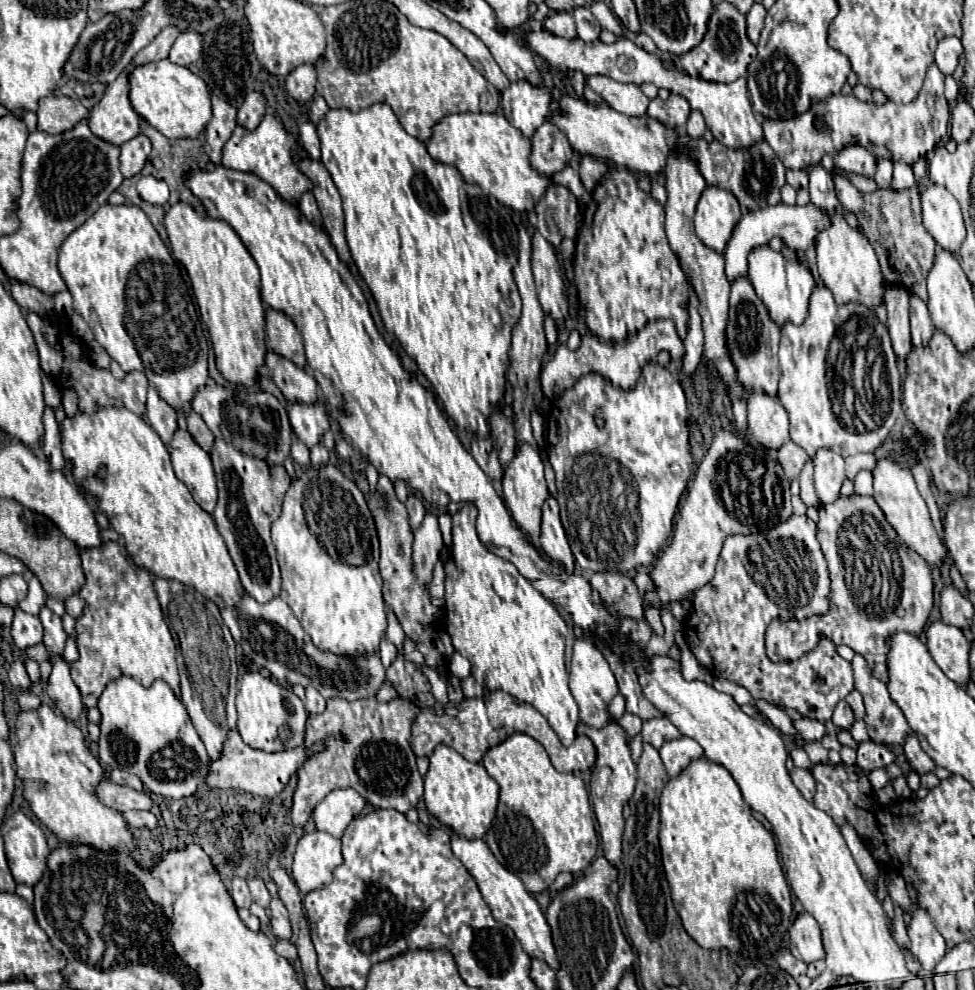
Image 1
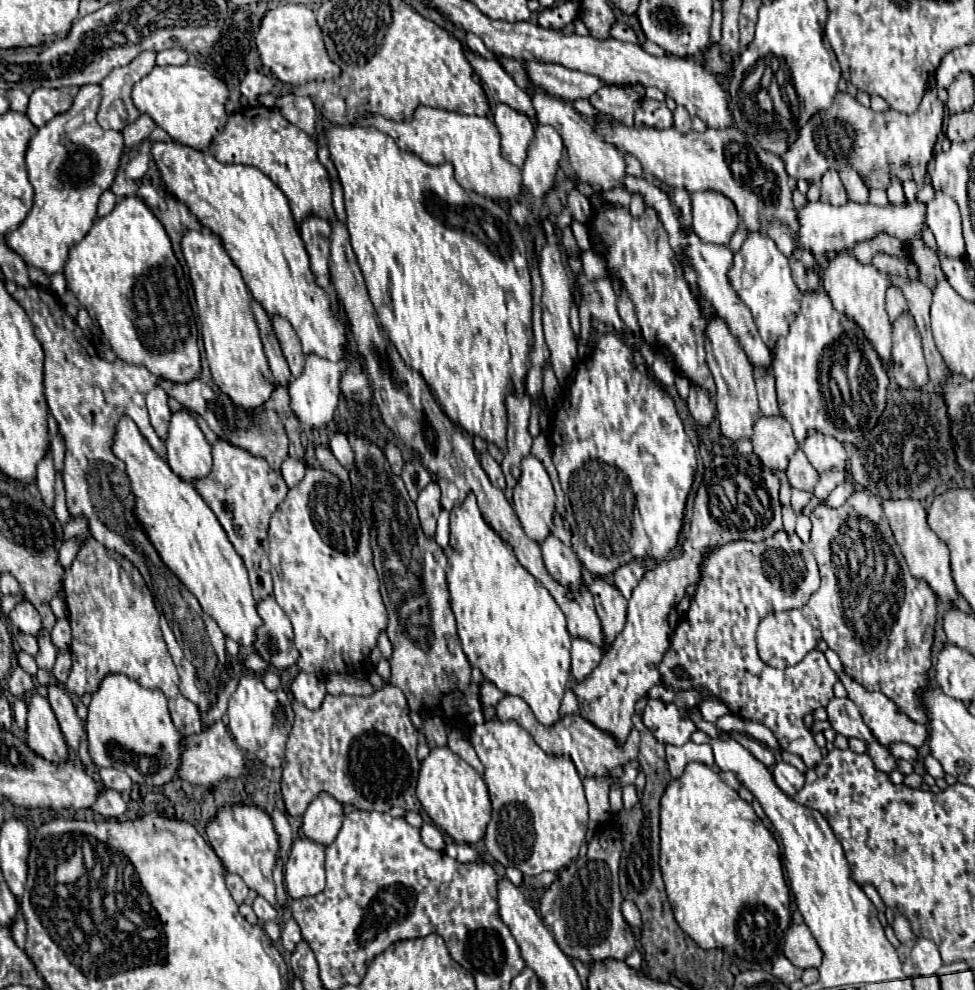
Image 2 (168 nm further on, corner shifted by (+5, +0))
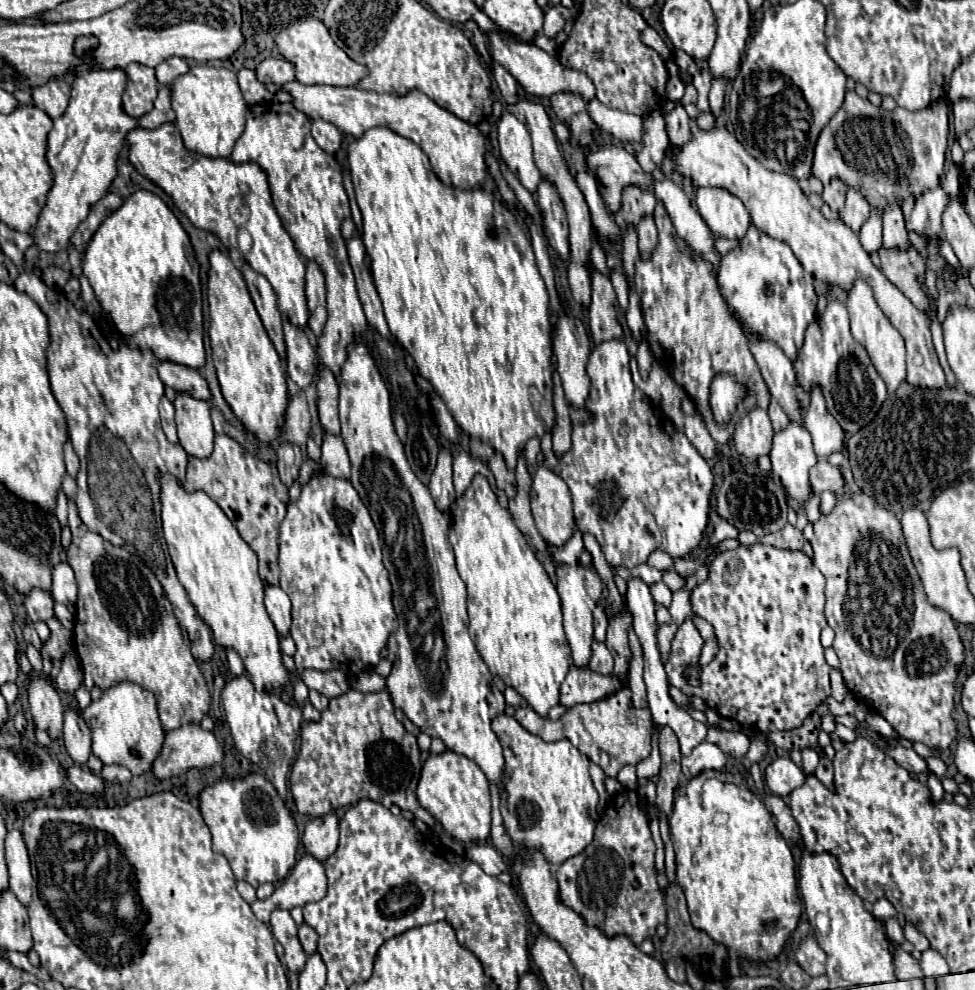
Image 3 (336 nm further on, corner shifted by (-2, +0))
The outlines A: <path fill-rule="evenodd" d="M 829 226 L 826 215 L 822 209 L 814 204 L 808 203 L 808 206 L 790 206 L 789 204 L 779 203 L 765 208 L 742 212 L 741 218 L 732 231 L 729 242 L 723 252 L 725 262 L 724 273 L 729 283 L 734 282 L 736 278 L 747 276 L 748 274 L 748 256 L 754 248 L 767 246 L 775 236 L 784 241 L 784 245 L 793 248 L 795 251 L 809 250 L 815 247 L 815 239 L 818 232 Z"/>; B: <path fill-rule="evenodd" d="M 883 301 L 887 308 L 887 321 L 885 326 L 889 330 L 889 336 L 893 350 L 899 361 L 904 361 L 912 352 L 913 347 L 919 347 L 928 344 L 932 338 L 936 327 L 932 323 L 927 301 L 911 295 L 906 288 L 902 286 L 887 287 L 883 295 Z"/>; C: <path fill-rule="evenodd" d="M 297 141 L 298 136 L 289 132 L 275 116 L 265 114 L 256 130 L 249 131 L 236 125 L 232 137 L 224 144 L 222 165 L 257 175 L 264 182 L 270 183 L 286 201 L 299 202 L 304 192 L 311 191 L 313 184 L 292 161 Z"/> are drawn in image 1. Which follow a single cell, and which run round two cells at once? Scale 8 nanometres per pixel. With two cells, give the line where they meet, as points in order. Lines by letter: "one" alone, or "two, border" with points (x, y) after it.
A: one
B: two, border (911, 295), (908, 298), (908, 320), (913, 346)
C: one

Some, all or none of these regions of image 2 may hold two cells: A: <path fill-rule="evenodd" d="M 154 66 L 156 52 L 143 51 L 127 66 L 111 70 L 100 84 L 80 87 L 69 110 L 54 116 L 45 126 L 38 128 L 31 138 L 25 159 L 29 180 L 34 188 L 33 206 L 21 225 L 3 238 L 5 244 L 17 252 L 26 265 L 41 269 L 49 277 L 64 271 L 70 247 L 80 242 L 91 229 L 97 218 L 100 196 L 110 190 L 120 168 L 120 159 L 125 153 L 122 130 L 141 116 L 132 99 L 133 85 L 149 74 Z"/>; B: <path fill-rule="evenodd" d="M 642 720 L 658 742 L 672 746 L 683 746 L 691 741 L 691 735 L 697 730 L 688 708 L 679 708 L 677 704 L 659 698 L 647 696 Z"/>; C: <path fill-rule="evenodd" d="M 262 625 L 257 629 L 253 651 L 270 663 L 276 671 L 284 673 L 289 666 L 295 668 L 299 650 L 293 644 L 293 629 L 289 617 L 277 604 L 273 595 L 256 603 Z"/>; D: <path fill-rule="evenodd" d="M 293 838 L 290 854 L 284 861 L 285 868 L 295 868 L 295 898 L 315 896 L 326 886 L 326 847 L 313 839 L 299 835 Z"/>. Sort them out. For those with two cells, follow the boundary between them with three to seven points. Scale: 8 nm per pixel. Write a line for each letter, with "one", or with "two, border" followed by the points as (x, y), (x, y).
A: two, border (100, 83), (100, 101), (96, 113), (96, 121), (105, 129), (121, 131)
B: one
C: one
D: one

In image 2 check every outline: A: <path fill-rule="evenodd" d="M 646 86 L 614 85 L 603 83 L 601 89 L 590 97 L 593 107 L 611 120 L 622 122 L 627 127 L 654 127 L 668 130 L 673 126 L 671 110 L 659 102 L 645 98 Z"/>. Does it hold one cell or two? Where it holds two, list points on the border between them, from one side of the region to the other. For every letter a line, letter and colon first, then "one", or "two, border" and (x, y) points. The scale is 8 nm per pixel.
A: two, border (645, 98), (634, 112), (634, 126)

